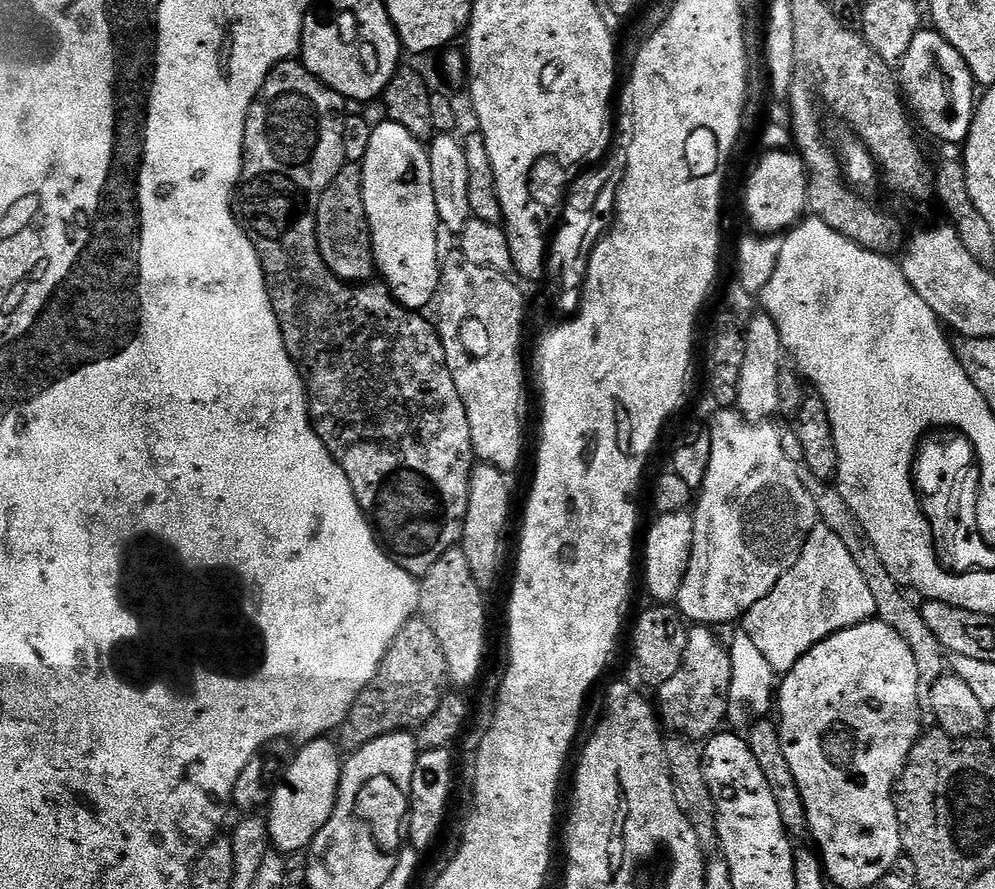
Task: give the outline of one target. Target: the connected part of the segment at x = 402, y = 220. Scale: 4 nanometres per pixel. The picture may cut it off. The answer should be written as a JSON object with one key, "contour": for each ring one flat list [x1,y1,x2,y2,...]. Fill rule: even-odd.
{"contour":[[383,122,372,129,362,171,366,218,379,275,403,308,424,310,440,291,442,263,442,225,434,202,434,182,430,182,428,149,402,126]]}

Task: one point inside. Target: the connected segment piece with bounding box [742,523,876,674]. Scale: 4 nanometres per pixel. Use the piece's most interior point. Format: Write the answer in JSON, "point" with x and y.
{"point":[823,592]}

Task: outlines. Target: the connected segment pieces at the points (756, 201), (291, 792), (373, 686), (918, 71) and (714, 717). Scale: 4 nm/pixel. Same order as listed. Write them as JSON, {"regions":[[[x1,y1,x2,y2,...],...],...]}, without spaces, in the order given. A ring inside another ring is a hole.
{"regions":[[[783,148,763,154,746,184,746,212,757,233,778,234,793,227,807,209,808,172,795,151]],[[328,738,307,741,301,747,304,749,300,753,297,751,291,757,283,773,282,782,275,786,266,819,271,847,281,854,300,851,303,853,311,848,312,840,318,834,318,830,326,826,334,810,336,795,340,789,342,755,340,756,341,749,339,747,336,749,330,741,331,739]],[[422,618,408,620,386,650,374,678,356,695,348,717,340,725,338,736,344,739,343,747,355,750,379,736,422,727,437,710,442,697,440,687,447,680,446,658,438,638,434,638,434,630]],[[921,30,914,34,910,50,906,50,898,65,898,83,907,107,921,129,924,127,936,140,963,145,972,125,972,113,976,111,978,85,972,79,970,66,966,66,966,58,962,58,940,32]],[[708,626,689,627,686,654,682,658,682,666,678,666,678,674,674,674,670,682,666,682,658,689,659,719,667,727,669,724,673,728,673,733,692,742,700,742,711,737,723,725,720,723,725,723,728,715,730,658,728,648,720,645,719,638,712,632,715,631]]]}

